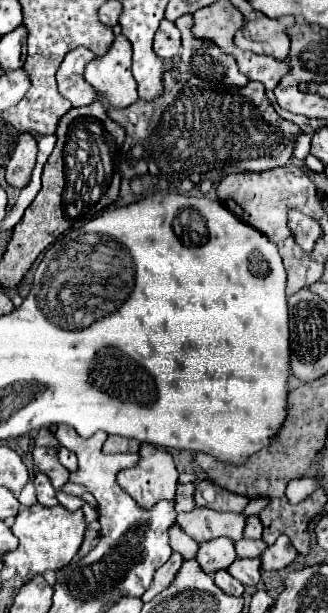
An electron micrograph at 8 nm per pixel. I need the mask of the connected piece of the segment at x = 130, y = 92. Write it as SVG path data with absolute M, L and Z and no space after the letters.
M118 34L104 56L86 64L84 78L102 98L108 100L110 106L126 108L138 100L138 86L134 82L130 64L130 40Z

